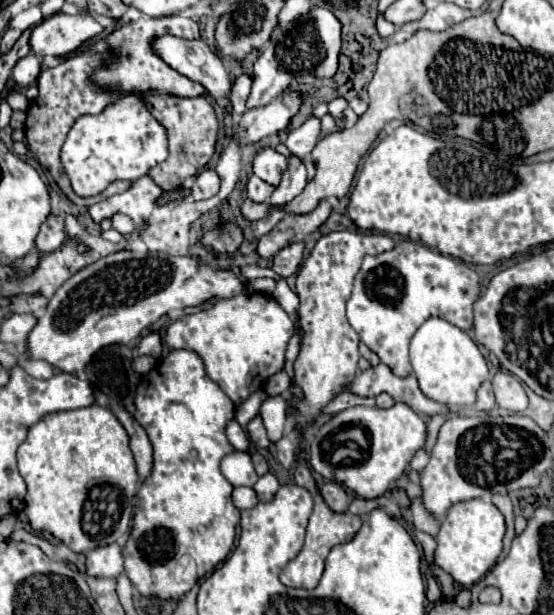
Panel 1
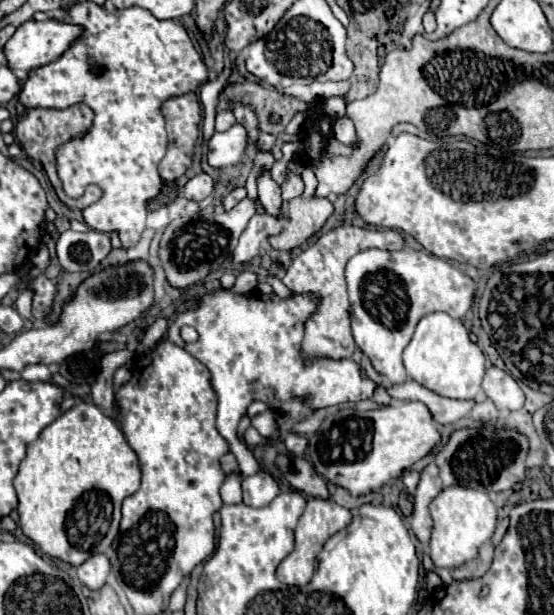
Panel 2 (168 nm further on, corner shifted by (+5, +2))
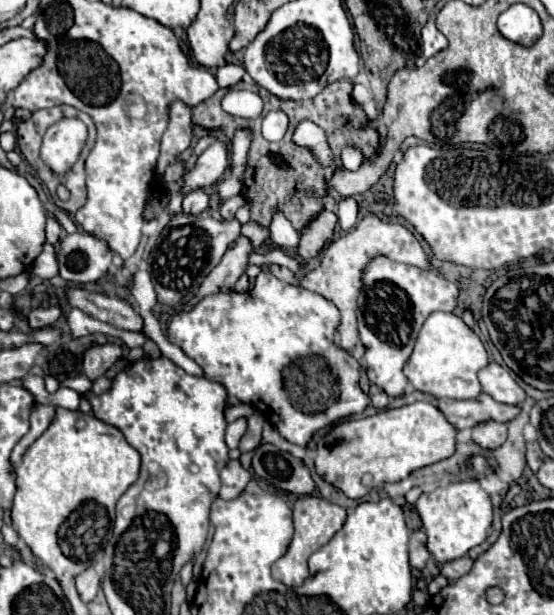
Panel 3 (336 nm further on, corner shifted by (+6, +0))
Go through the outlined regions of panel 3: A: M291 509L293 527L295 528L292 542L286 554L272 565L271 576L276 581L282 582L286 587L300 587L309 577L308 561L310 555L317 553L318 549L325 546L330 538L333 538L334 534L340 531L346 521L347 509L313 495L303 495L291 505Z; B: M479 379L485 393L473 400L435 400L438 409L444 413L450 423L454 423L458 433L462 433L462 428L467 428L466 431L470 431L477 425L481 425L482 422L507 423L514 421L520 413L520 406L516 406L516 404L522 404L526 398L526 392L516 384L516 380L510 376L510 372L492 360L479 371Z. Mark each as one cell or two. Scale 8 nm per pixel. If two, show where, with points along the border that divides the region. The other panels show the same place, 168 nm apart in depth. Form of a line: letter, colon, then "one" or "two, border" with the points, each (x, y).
A: one
B: two, border (484, 393), (487, 393), (496, 401), (510, 403), (515, 406)

